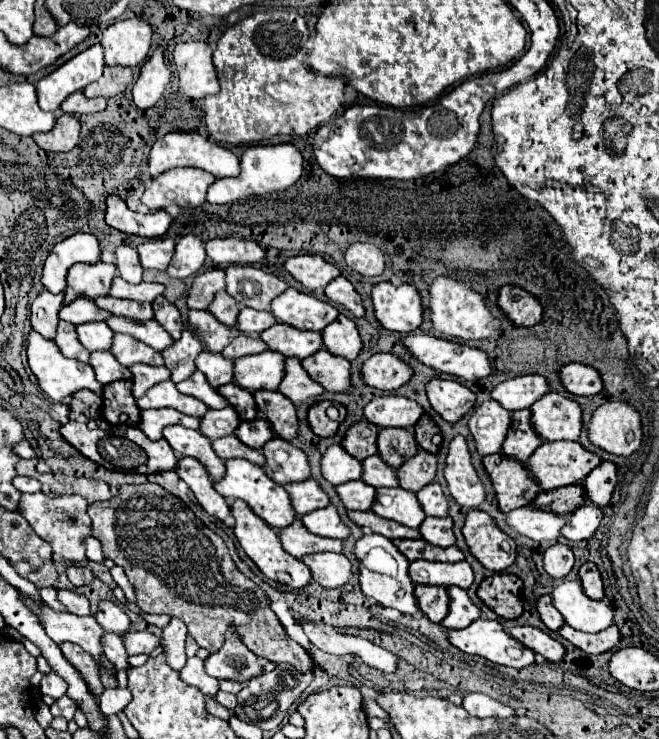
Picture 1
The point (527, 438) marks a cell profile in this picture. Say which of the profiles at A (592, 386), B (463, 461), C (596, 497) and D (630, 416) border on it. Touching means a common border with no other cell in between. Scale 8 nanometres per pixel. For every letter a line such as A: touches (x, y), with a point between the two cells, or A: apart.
A: apart
B: apart
C: apart
D: apart

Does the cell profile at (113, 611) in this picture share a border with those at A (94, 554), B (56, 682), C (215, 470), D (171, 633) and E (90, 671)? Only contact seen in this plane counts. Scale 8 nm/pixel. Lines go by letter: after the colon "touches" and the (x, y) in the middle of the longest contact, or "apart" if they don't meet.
A: apart
B: apart
C: apart
D: apart
E: apart

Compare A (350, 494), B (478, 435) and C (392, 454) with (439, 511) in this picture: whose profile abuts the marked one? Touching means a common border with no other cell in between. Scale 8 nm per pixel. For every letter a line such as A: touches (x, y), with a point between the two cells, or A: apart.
A: apart
B: apart
C: apart

